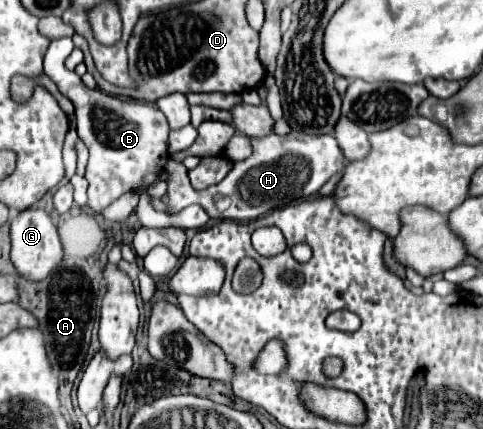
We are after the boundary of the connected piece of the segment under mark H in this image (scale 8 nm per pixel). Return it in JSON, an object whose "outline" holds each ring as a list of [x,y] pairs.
{"outline":[[[269,134],[265,138],[253,138],[253,154],[247,160],[237,162],[219,184],[195,190],[189,184],[187,168],[177,160],[167,158],[167,214],[177,214],[191,204],[199,204],[217,220],[255,220],[275,208],[315,196],[333,174],[345,168],[343,160],[345,156],[333,136],[301,138],[301,134]]]}

